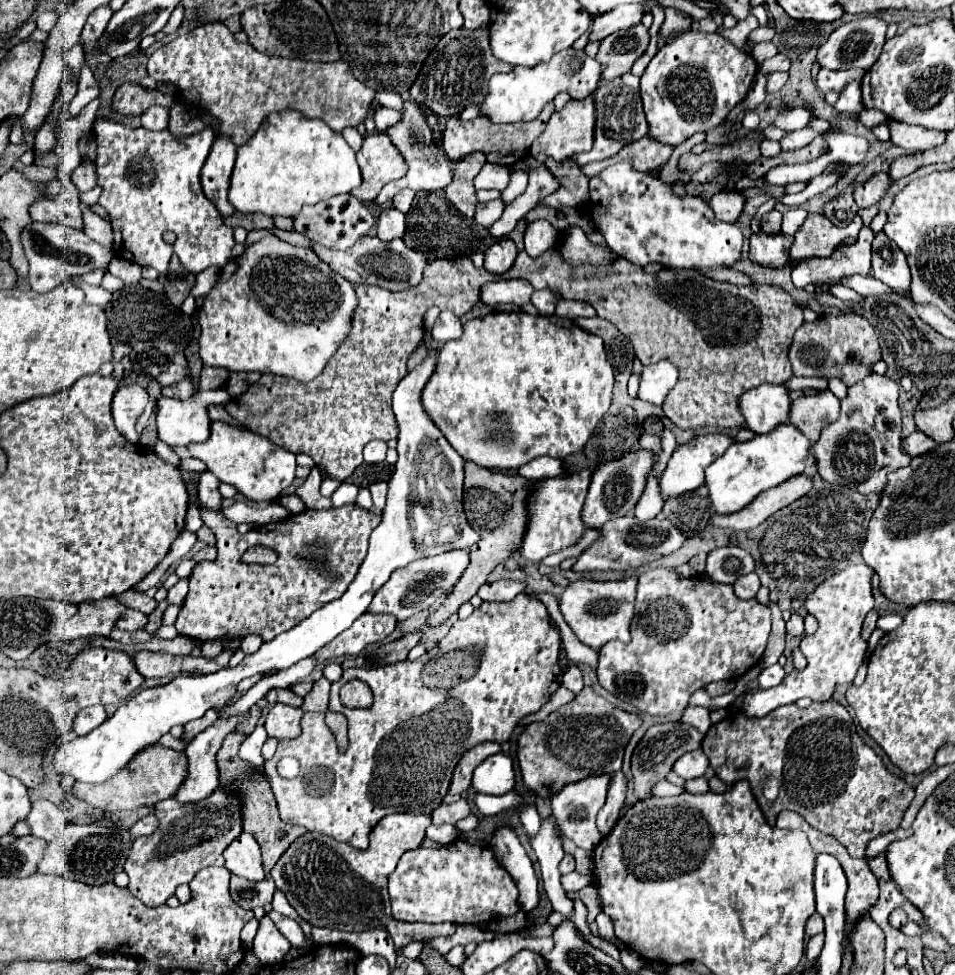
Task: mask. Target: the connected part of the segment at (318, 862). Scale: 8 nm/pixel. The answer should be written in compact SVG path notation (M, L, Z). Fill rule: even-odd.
M391 814L375 826L367 850L353 848L351 844L337 842L319 832L307 832L289 846L269 876L275 880L277 888L285 892L299 918L311 926L327 926L343 932L365 932L383 924L387 926L396 949L407 946L411 940L453 936L455 924L417 924L417 930L413 930L413 924L395 922L389 914L387 876L395 870L405 852L421 846L429 824L431 816L427 814Z

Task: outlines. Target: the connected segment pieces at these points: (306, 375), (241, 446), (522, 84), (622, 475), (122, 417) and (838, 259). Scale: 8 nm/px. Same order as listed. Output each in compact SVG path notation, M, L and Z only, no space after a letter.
M267 236L247 248L239 260L225 266L213 290L205 296L197 312L201 326L199 354L207 366L225 368L229 372L279 374L307 384L321 374L337 346L347 340L355 308L357 294L353 284L329 270L311 248L297 248L275 236Z
M213 422L209 440L203 444L189 444L189 452L193 458L203 460L207 468L219 478L219 482L235 486L247 500L275 500L295 480L293 452L273 446L273 442L257 436L257 432L241 430L223 422Z
M567 48L559 54L555 54L549 62L537 64L533 68L527 66L515 66L515 70L507 74L495 74L489 82L489 94L483 104L472 104L462 110L459 117L463 120L471 120L479 116L489 116L493 122L521 122L521 120L533 120L541 114L543 106L551 102L559 92L571 94L575 100L583 100L597 90L601 84L601 64L595 58L585 56L583 52L577 52L573 48Z
M637 450L633 454L625 454L625 458L619 458L617 462L609 462L609 466L601 466L601 470L595 470L581 512L585 528L601 528L605 522L613 518L627 516L635 508L639 496L643 494L645 478L651 466L653 466L653 454L647 450Z
M123 384L113 396L115 426L131 444L139 442L139 432L135 430L135 424L137 424L137 418L143 414L147 400L149 400L149 394L139 384Z
M861 228L859 238L853 246L837 248L829 258L811 258L801 262L793 272L793 284L803 288L807 284L815 286L837 286L839 280L849 278L853 274L869 276L871 274L871 244L873 232L869 228Z

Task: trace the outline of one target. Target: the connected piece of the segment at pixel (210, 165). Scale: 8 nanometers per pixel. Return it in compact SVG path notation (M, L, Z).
M213 142L211 152L201 168L203 192L215 204L215 208L223 218L235 214L233 206L227 200L229 178L235 164L235 152L237 146L233 146L233 142Z

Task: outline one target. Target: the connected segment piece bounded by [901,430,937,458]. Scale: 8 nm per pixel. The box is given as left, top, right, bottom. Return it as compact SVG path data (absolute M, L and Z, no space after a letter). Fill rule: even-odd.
M915 430L911 436L907 436L903 440L901 446L903 446L905 454L909 454L911 458L915 458L915 456L921 456L921 454L925 454L929 450L935 450L937 444L929 436L925 436L921 430Z

